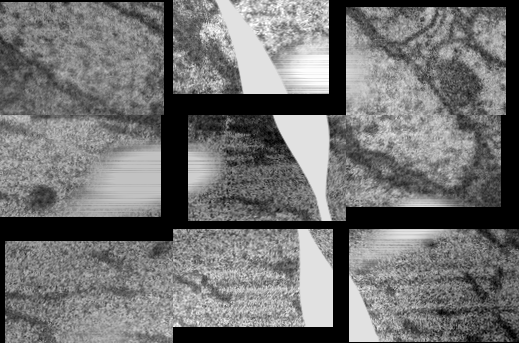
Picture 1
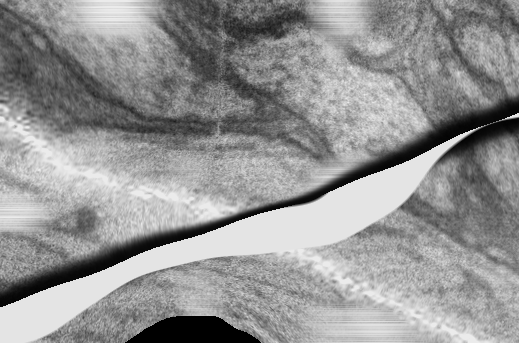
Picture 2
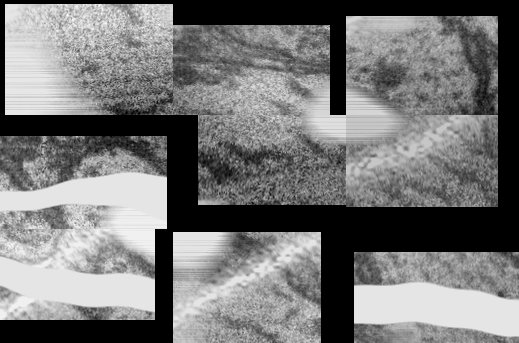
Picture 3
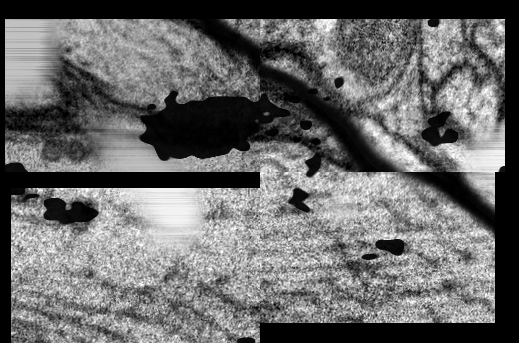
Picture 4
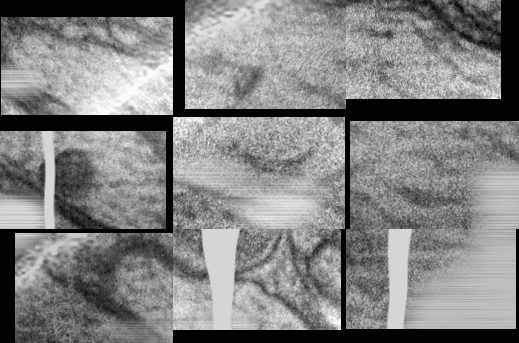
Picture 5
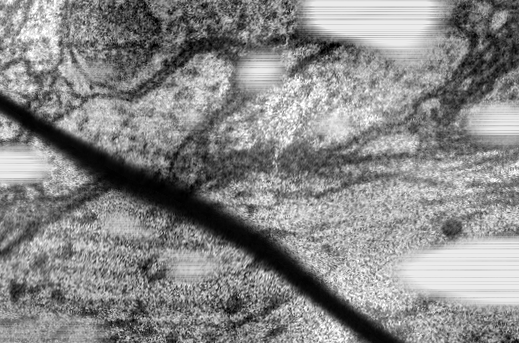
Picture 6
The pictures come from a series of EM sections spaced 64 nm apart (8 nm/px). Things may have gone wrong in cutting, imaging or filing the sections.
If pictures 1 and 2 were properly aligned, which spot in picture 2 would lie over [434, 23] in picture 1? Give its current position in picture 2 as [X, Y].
[416, 29]

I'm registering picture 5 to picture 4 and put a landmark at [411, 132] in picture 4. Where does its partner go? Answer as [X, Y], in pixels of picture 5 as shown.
[289, 293]

